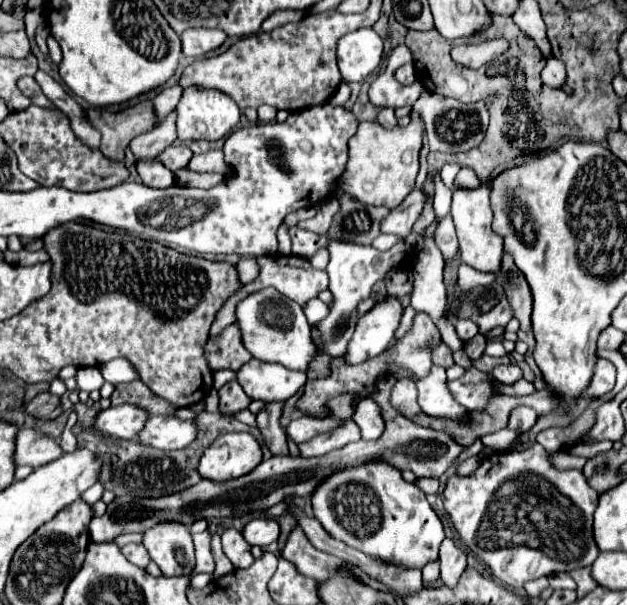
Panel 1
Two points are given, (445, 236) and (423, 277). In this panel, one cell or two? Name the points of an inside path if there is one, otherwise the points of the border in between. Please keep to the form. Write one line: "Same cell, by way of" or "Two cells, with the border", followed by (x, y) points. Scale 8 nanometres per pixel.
Two cells, with the border (435, 233), (436, 245), (440, 248), (440, 251), (442, 252), (445, 261)

